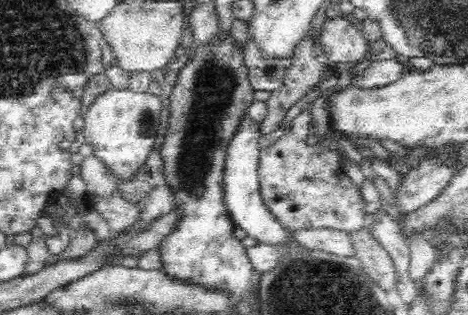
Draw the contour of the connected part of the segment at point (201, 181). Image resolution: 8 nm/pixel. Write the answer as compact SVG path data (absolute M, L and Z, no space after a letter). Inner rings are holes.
M219 32L214 37L211 37L206 43L201 43L193 48L189 52L189 60L187 64L183 65L183 68L178 70L176 74L175 84L171 91L169 100L169 125L167 126L166 137L163 145L161 146L161 152L159 152L163 163L163 176L166 187L171 193L174 208L172 211L178 216L178 219L174 222L172 231L160 242L159 254L161 256L162 266L161 269L167 272L167 275L171 277L177 277L179 279L187 279L191 283L205 283L205 285L211 285L211 287L223 287L224 290L230 290L234 296L241 296L249 290L249 285L255 281L257 275L254 271L251 261L247 256L247 249L241 244L241 239L235 236L236 224L233 222L233 217L227 211L224 200L224 168L227 160L227 148L231 144L231 138L239 131L239 124L243 120L243 116L246 116L249 106L255 101L253 94L256 91L249 82L250 74L247 72L247 67L243 62L244 48L241 48L241 44L235 42L235 38L227 33L226 35L219 35Z

